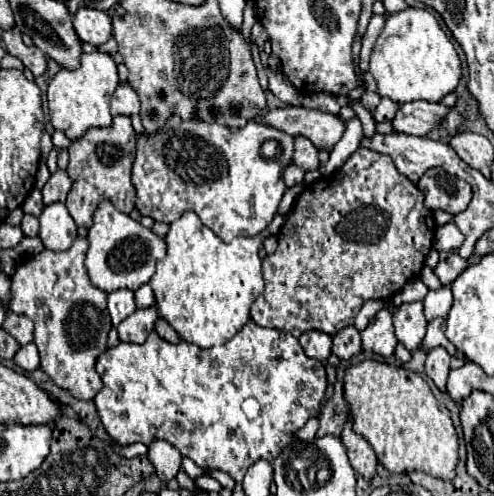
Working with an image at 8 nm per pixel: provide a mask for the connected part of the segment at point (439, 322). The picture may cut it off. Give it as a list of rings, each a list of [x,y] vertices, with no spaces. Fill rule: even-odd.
[[[437,317],[437,319],[433,319],[433,321],[429,323],[427,335],[425,335],[421,347],[423,347],[425,351],[431,351],[431,349],[435,349],[435,347],[439,347],[439,345],[445,347],[451,355],[457,355],[457,357],[465,359],[463,353],[459,353],[459,351],[451,345],[451,341],[445,337],[445,319],[443,319],[443,317]]]

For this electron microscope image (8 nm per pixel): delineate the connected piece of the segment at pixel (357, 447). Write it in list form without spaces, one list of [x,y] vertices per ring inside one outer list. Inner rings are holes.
[[[347,421],[345,427],[343,427],[343,433],[341,433],[341,441],[347,449],[347,457],[353,465],[353,469],[363,475],[365,479],[371,479],[375,475],[375,467],[377,467],[377,457],[375,457],[375,451],[373,447],[369,445],[369,441],[361,435],[357,435],[353,431],[353,423]]]

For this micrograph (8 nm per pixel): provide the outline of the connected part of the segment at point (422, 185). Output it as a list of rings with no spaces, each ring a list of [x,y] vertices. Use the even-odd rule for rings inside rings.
[[[427,169],[417,185],[425,195],[425,205],[431,211],[447,211],[451,215],[467,209],[471,201],[471,185],[467,181],[451,177],[443,169]]]

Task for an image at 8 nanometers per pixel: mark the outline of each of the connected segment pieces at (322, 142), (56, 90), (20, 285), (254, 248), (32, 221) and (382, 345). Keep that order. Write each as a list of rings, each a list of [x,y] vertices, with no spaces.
[[[285,107],[273,109],[265,115],[263,123],[285,131],[289,135],[307,137],[317,149],[331,151],[345,133],[345,121],[339,115],[331,115],[319,109]]]
[[[83,53],[79,69],[61,69],[49,83],[47,101],[53,127],[57,131],[63,131],[71,141],[81,139],[91,127],[109,127],[113,119],[109,113],[109,101],[117,85],[117,65],[107,53]]]
[[[77,237],[71,249],[67,251],[41,251],[19,265],[15,275],[11,277],[11,309],[19,315],[27,315],[35,323],[33,343],[39,347],[41,355],[41,369],[63,389],[67,389],[77,399],[93,399],[103,381],[95,371],[97,357],[107,349],[107,335],[113,327],[111,317],[107,313],[107,293],[95,289],[89,283],[87,269],[85,269],[85,253],[89,249],[89,241]]]
[[[193,211],[183,213],[175,223],[171,223],[171,229],[165,237],[167,257],[163,261],[157,261],[157,271],[149,281],[149,285],[155,293],[155,299],[157,299],[159,317],[163,317],[179,333],[181,339],[185,339],[197,347],[207,349],[207,347],[213,347],[219,343],[227,343],[249,321],[249,309],[251,309],[253,301],[263,293],[259,249],[268,233],[279,234],[277,232],[280,231],[287,215],[289,213],[277,214],[269,226],[255,237],[237,237],[231,243],[225,243],[209,227],[205,227]]]
[[[25,215],[21,221],[21,229],[25,237],[35,237],[39,233],[39,219],[33,215]]]
[[[381,309],[361,331],[361,341],[365,351],[373,351],[381,357],[391,357],[397,347],[397,337],[393,331],[393,315],[387,309]]]

